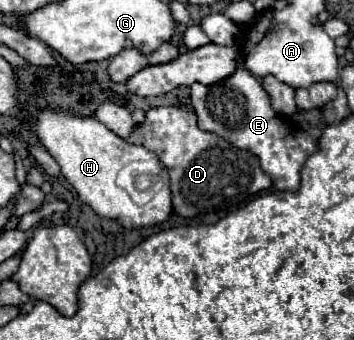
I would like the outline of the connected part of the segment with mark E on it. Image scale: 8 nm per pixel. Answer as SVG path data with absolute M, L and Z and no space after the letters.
M238 67L230 77L214 85L196 83L192 85L192 103L202 131L212 131L234 147L252 151L260 159L262 171L270 175L278 191L296 191L300 167L304 165L304 159L316 151L318 139L306 131L294 131L288 125L284 131L282 117L272 109L268 93L254 75L250 75L244 67Z

